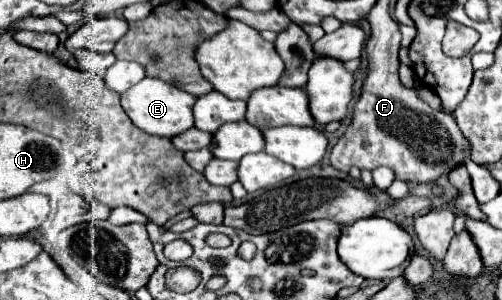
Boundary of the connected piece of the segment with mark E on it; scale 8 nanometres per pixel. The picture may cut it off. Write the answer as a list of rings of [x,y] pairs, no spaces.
[[[149,76],[143,78],[139,84],[135,84],[135,88],[129,88],[127,92],[121,94],[121,106],[137,128],[147,134],[165,136],[165,138],[173,138],[193,126],[191,110],[195,100],[197,100],[195,96],[183,92],[175,84],[167,84],[159,78],[149,78]]]

